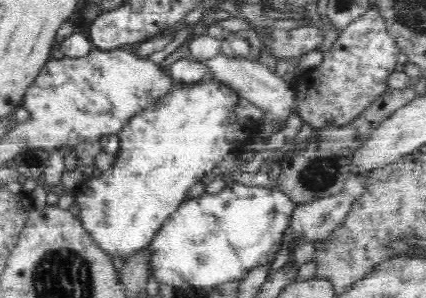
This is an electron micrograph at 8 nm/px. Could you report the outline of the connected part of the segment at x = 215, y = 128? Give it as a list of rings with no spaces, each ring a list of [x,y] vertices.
[[[204,79],[193,84],[179,84],[173,92],[161,97],[156,105],[151,105],[144,112],[125,125],[119,136],[119,149],[112,160],[113,167],[102,171],[101,179],[95,183],[84,180],[79,191],[74,190],[76,204],[81,215],[79,220],[89,232],[94,243],[107,253],[111,259],[127,259],[141,249],[147,249],[161,226],[173,212],[185,201],[187,191],[197,182],[201,182],[207,172],[218,167],[229,151],[236,150],[234,137],[237,133],[248,130],[247,123],[261,123],[262,112],[255,105],[241,97],[229,86],[219,80]]]

